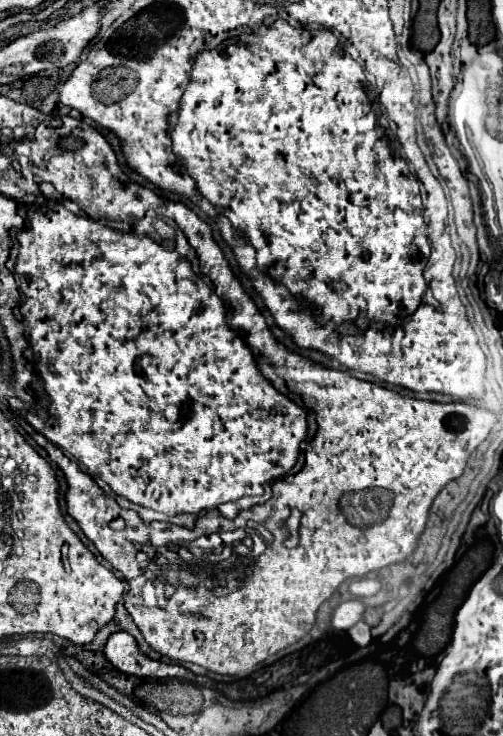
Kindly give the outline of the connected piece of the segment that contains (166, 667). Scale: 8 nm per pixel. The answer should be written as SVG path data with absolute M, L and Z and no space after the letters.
M117 631L109 637L105 649L105 657L123 673L135 675L135 677L153 677L163 679L166 677L181 678L186 673L186 668L181 665L161 663L155 659L149 659L139 651L139 645L133 635L127 631Z

